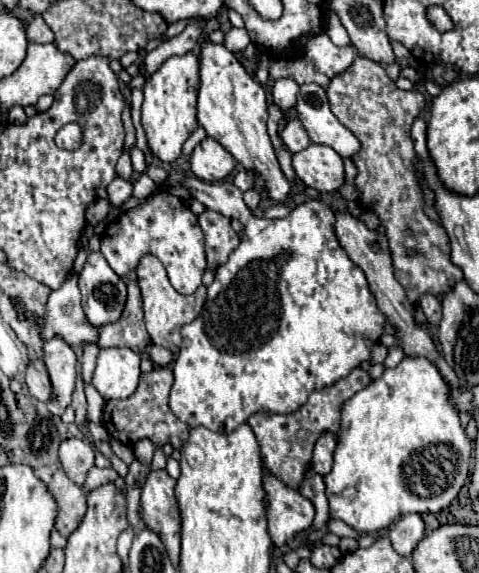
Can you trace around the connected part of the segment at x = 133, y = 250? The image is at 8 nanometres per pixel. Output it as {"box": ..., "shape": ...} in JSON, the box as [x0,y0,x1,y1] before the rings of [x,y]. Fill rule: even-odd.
{"box":[101,189,207,295],"shape":[[[165,189],[153,191],[141,205],[123,211],[115,221],[111,221],[101,235],[101,253],[119,277],[125,277],[135,269],[145,253],[155,255],[167,269],[173,289],[181,295],[193,295],[197,291],[207,265],[203,257],[203,233],[197,227],[197,215],[181,197],[171,195]]]}

